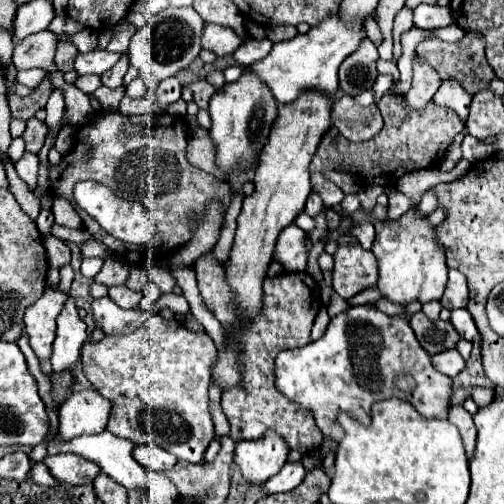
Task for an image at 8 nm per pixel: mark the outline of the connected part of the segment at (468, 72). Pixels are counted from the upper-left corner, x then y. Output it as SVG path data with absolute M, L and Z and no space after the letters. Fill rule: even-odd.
M466 32L466 36L458 42L458 44L446 44L438 38L430 38L418 44L416 52L424 54L424 58L428 58L428 62L432 62L432 66L438 70L440 78L458 78L462 82L462 86L474 96L480 88L488 86L494 80L494 70L488 66L486 56L484 56L484 38L480 32Z

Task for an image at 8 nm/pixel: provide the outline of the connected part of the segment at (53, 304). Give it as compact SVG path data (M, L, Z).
M49 267L47 278L48 294L36 300L24 314L24 324L26 324L26 334L30 338L30 346L40 360L48 360L52 354L56 318L68 300L68 292L50 288L60 281L58 269Z

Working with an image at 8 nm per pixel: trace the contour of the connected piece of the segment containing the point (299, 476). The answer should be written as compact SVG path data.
M286 462L276 476L272 476L266 484L262 484L262 488L266 494L290 492L304 480L304 476L306 476L306 470L300 462Z

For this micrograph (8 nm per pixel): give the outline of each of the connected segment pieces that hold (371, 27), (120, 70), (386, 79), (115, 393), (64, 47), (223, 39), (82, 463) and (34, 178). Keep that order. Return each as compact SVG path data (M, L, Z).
M368 18L368 20L364 22L364 28L366 28L368 38L370 38L374 44L378 44L378 42L382 40L382 32L380 32L380 28L378 28L378 24L376 24L374 18Z
M124 52L124 56L120 58L118 64L114 64L104 76L102 76L102 84L108 88L118 88L122 86L122 76L128 70L128 52Z
M380 74L378 78L376 78L376 82L374 82L374 86L372 86L372 92L376 95L377 102L390 90L390 86L392 86L392 76L390 74Z
M152 314L138 330L130 334L106 334L100 342L88 340L82 346L82 366L92 386L112 402L108 430L114 436L132 440L134 446L154 442L180 460L198 464L204 460L208 444L216 438L214 422L208 410L208 384L212 378L212 364L216 362L216 348L208 334L190 332L176 320L164 320Z
M64 40L58 42L58 46L56 46L56 56L54 56L54 66L56 66L62 74L74 70L72 58L76 58L76 54L78 54L78 50L76 50L74 44L64 42Z
M206 24L204 26L202 38L200 38L200 46L204 50L214 52L216 56L232 54L240 44L242 44L242 40L236 36L236 32L232 28L212 26L212 24Z
M56 454L46 456L44 464L48 466L50 474L60 484L80 486L84 482L94 482L100 468L94 462L88 462L86 458L80 458L76 454Z
M24 154L16 162L16 172L26 182L28 190L34 190L38 184L38 156L36 154Z

